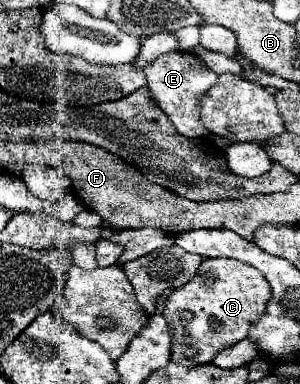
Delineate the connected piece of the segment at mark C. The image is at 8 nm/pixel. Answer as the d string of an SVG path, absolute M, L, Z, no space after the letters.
M231 258L203 260L193 280L177 288L165 302L163 316L171 332L171 360L187 368L213 362L219 350L247 338L249 328L265 314L269 300L271 286L257 268Z

